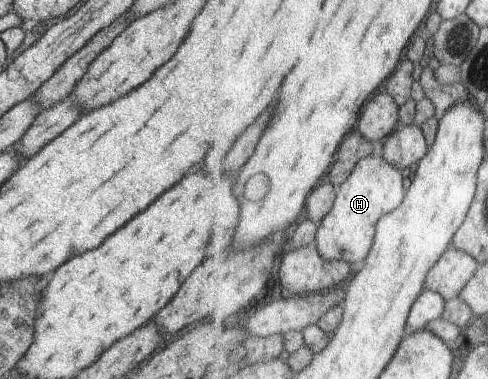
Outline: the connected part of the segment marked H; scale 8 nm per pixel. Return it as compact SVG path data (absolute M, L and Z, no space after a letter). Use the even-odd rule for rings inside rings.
M384 156L364 158L353 174L340 185L333 210L322 220L317 242L319 253L329 261L366 262L377 236L377 225L385 215L396 211L405 202L406 171L387 162Z

